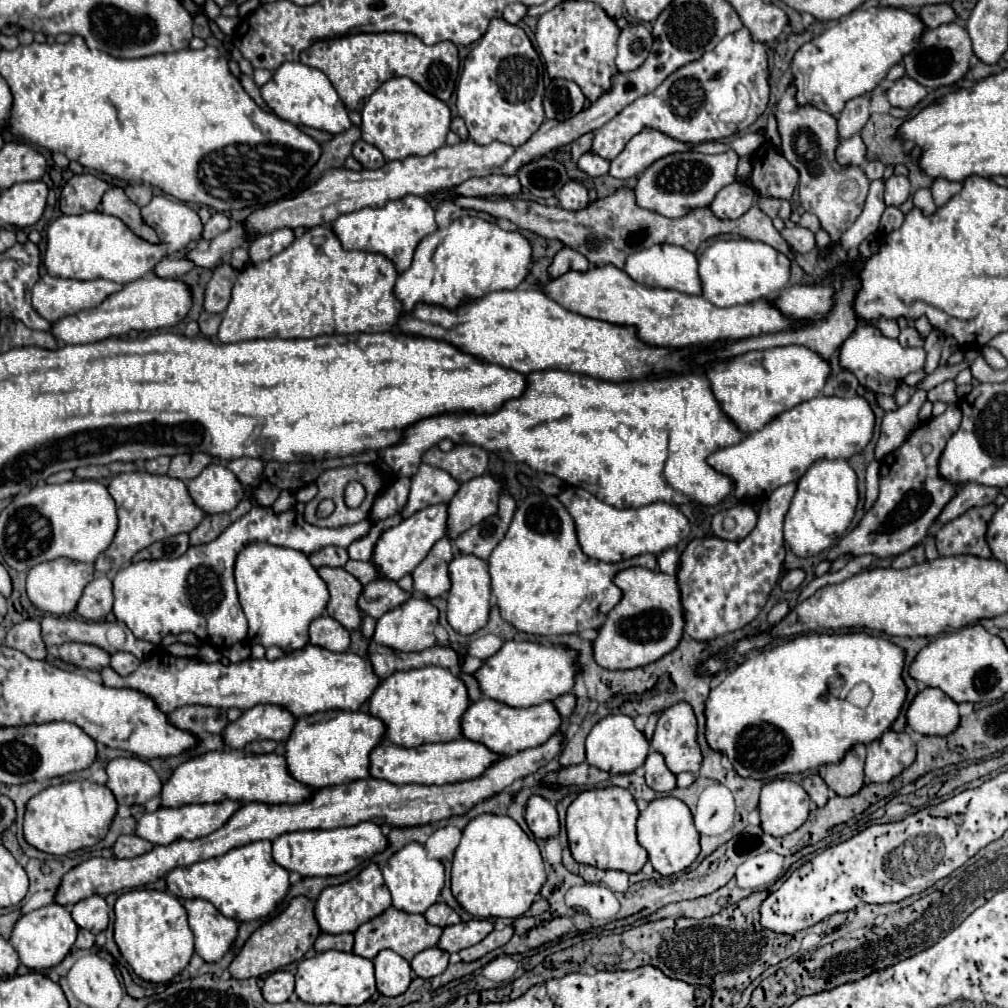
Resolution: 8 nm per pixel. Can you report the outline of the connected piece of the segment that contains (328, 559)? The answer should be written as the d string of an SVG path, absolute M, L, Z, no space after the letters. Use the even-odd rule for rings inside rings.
M335 545L323 547L323 549L319 549L319 551L309 555L309 563L313 567L323 567L323 565L327 565L327 567L341 567L341 565L345 565L347 559L349 559L347 551L343 547L335 547Z

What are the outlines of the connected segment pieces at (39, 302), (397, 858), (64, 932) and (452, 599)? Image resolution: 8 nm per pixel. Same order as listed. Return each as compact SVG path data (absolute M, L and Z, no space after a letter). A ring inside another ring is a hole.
M43 275L35 287L33 287L33 307L35 311L47 319L49 323L65 317L65 315L73 315L77 311L83 309L93 309L97 305L101 305L101 301L105 301L109 295L121 291L123 285L115 283L115 281L107 281L107 279L91 279L91 281L77 281L77 279L63 279L63 277L51 277L51 275Z
M407 843L403 849L393 853L383 867L385 885L391 891L393 907L407 913L425 913L441 895L445 881L445 867L441 861L431 859L421 843Z
M51 903L51 905L45 905L41 909L35 909L35 911L23 915L15 923L9 941L17 949L21 963L33 971L39 971L39 969L55 967L65 959L65 955L71 951L71 947L77 939L77 931L79 931L79 927L71 919L71 913L63 905Z
M457 555L449 563L449 577L451 577L451 589L449 589L449 597L447 597L447 621L457 633L471 635L477 629L485 627L485 623L489 619L491 587L489 587L487 561L483 561L475 555Z

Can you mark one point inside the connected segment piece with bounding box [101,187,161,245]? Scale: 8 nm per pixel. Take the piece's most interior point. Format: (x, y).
(115, 202)

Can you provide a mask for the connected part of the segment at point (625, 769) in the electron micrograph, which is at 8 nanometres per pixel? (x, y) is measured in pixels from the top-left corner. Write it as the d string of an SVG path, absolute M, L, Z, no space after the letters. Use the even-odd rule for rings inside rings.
M613 715L601 719L587 735L587 763L607 773L631 773L633 769L645 763L647 751L649 741L643 737L641 731L637 731L633 719L625 715Z

